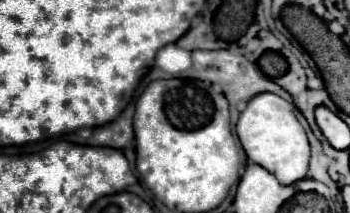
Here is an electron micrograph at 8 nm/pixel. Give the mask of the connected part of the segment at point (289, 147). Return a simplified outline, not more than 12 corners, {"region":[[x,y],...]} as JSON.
{"region":[[256,94],[236,134],[282,186],[306,178],[310,144],[290,102]]}

